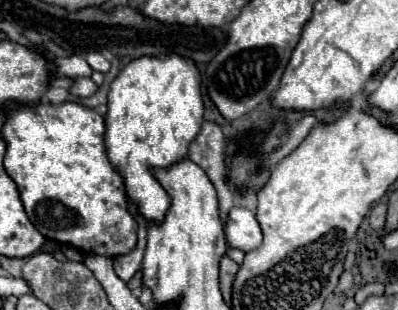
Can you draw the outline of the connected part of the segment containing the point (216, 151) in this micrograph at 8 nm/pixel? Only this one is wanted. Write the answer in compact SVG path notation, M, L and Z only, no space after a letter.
M204 121L200 135L192 141L188 159L194 161L198 167L202 167L212 181L212 185L218 191L218 201L220 201L220 219L226 221L228 211L236 203L236 195L230 189L230 183L226 179L228 167L226 167L226 155L224 155L224 135L222 129L216 123Z

